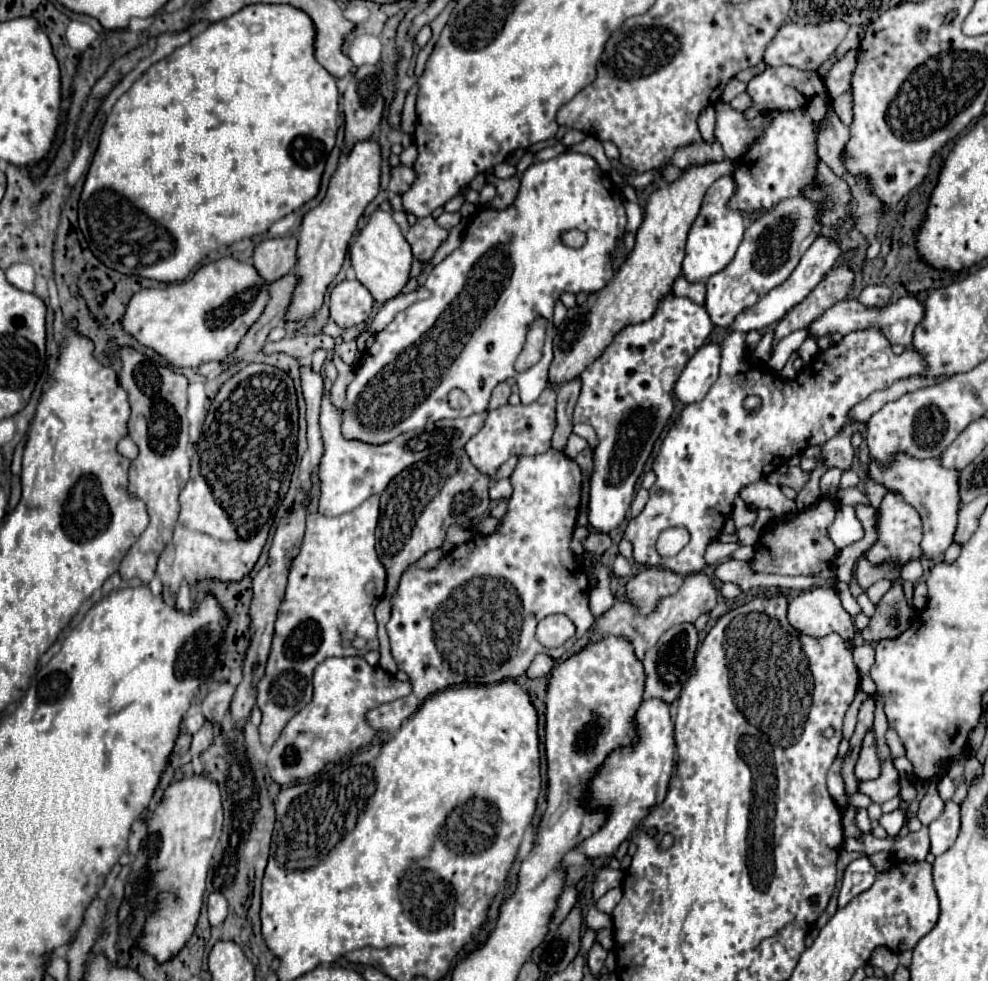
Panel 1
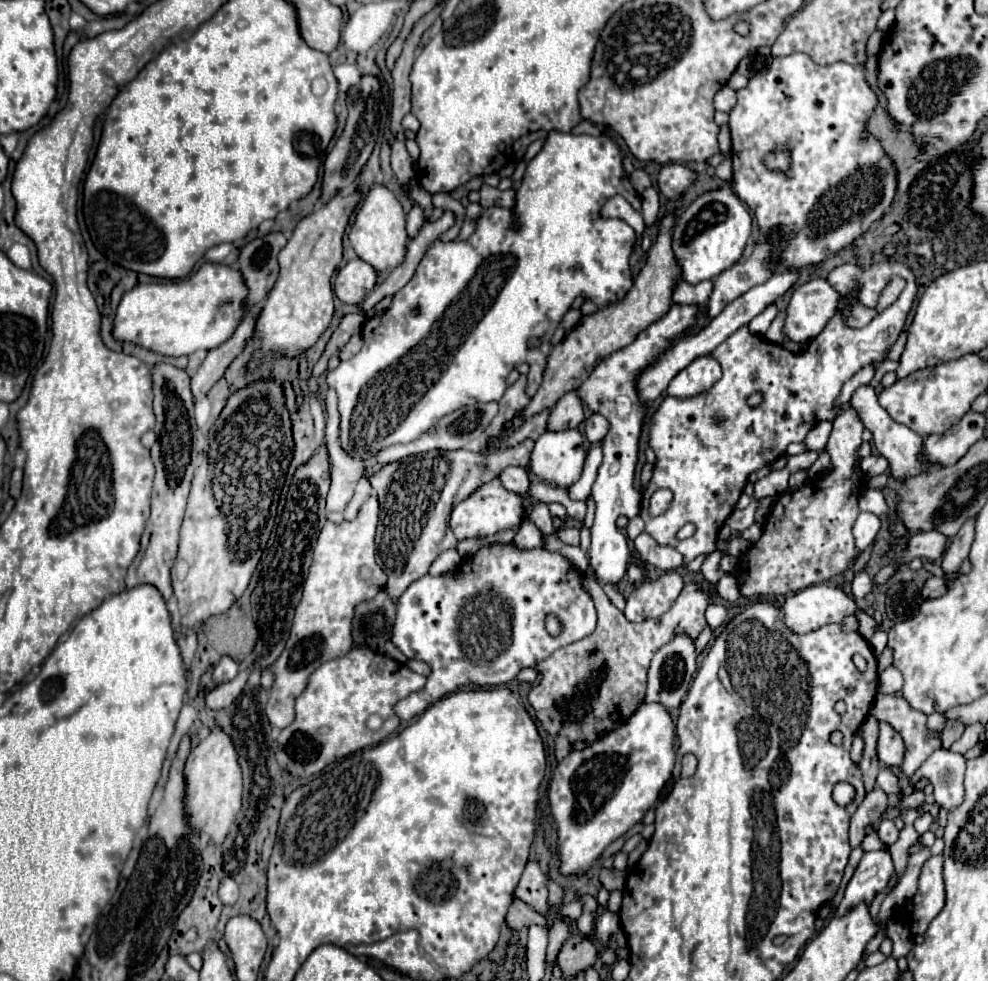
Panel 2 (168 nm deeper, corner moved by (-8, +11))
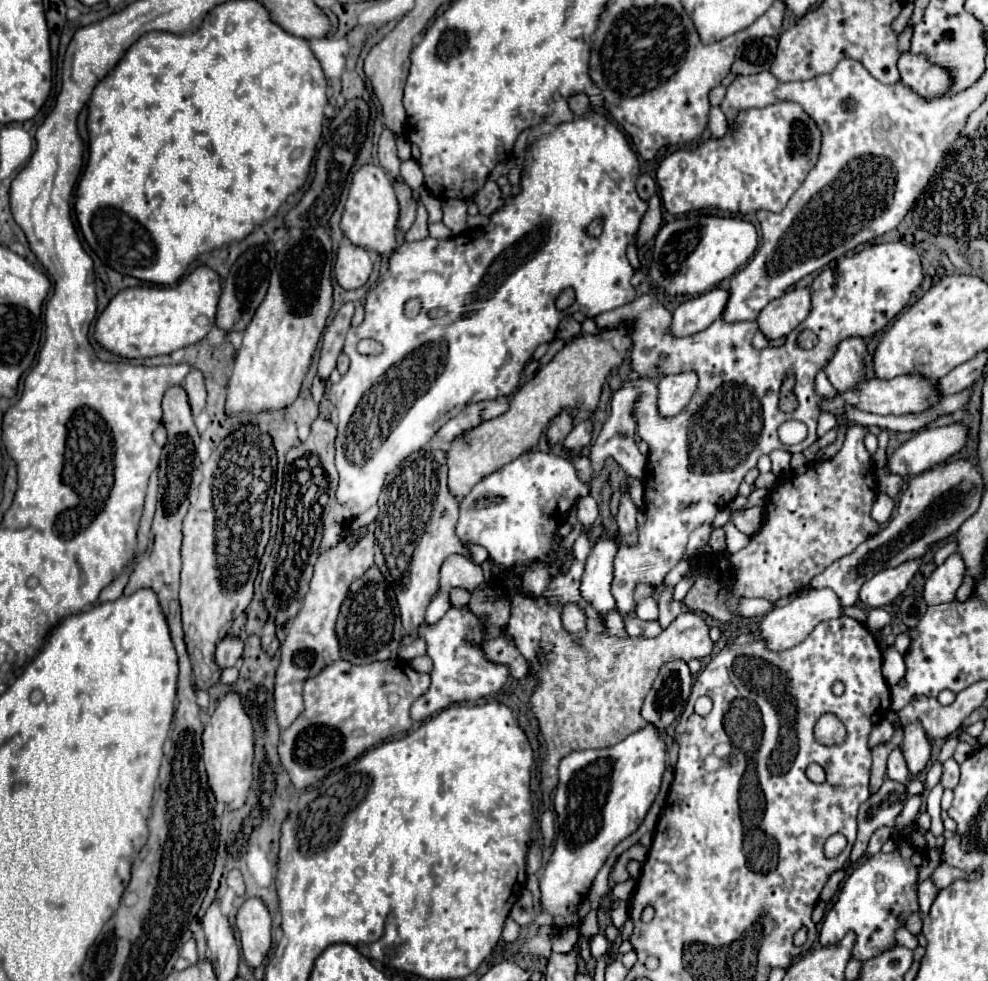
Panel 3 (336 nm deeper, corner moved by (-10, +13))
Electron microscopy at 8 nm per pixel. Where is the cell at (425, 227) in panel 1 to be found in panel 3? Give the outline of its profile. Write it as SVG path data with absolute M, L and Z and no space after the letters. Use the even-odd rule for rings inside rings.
M446 200L442 210L444 210L442 222L452 230L454 236L468 230L468 226L466 226L468 212L466 212L466 202L464 200Z

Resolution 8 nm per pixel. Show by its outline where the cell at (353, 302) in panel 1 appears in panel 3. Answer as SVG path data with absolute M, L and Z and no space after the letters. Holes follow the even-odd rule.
M344 238L338 248L336 264L334 264L336 282L344 290L356 290L368 282L370 274L372 274L370 254L364 248L354 246Z

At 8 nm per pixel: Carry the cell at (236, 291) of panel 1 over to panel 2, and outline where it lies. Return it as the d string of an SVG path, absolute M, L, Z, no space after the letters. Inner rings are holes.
M202 264L184 280L138 284L128 290L114 316L112 336L118 342L132 342L164 356L188 356L196 350L212 350L230 338L242 320L246 286L242 274L222 264Z

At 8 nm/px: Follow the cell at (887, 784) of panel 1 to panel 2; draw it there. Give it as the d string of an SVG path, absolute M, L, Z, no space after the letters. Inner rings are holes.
M878 694L870 714L876 720L890 722L902 734L906 756L900 770L906 776L912 776L922 766L922 762L940 748L940 736L928 732L926 728L926 714L910 708L910 704L902 696Z

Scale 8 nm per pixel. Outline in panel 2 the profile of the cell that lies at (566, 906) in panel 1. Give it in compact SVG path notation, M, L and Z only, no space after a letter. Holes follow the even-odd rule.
M554 920L554 926L550 930L550 942L548 942L548 950L546 950L546 964L554 964L562 944L568 938L568 926L562 920Z

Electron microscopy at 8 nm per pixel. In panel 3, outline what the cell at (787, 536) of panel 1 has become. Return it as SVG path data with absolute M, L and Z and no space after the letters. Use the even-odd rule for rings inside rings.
M854 424L846 428L844 434L844 446L834 458L816 462L804 474L784 478L776 490L772 488L762 528L750 538L746 548L728 556L730 566L736 568L736 580L722 576L718 568L710 572L710 560L698 564L694 560L692 574L696 574L696 584L684 598L686 608L706 612L718 622L730 622L736 618L736 614L730 614L726 608L732 590L738 596L762 596L776 602L806 588L824 568L848 556L856 546L878 532L878 524L870 518L876 482L872 456L864 446L868 430Z

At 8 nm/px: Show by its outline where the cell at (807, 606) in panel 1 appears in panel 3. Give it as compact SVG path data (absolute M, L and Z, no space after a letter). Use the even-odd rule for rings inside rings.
M806 588L804 594L796 596L786 606L770 610L764 616L764 620L760 622L760 630L762 630L762 638L766 640L770 650L788 650L792 646L804 642L808 638L808 634L816 628L816 624L820 624L822 620L840 618L842 614L844 614L844 608L842 608L836 592L832 592L830 588Z

